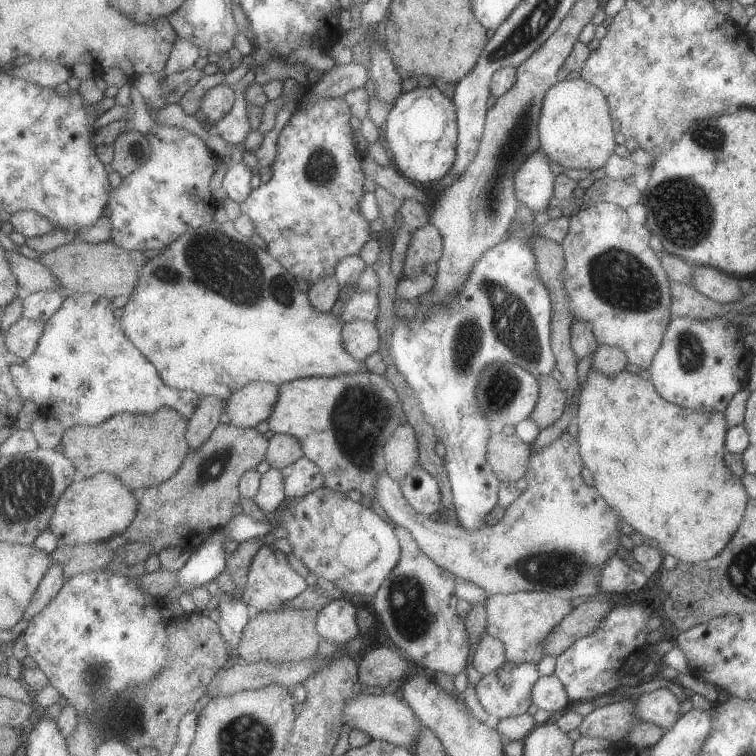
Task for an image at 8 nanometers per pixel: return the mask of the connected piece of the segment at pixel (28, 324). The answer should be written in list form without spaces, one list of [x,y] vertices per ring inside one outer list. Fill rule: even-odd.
[[[23,316],[9,330],[8,339],[6,339],[9,349],[27,361],[36,354],[46,327],[45,322]]]

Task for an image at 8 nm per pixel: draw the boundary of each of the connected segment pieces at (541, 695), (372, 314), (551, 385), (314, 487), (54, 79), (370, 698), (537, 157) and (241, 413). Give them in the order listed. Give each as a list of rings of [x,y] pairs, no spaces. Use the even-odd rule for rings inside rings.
[[[553,674],[551,676],[541,676],[532,689],[533,703],[539,709],[550,711],[552,714],[556,710],[566,708],[569,696],[562,682]]]
[[[356,287],[354,290],[355,292],[349,297],[345,308],[342,310],[342,320],[346,322],[346,324],[352,323],[355,320],[367,320],[377,324],[377,320],[380,316],[380,297],[378,293],[374,290],[370,292],[364,290],[362,292],[357,292]]]
[[[539,376],[539,399],[530,418],[545,429],[554,424],[563,414],[567,405],[567,394],[552,376]]]
[[[307,456],[285,468],[284,472],[290,499],[306,496],[326,486],[326,474]]]
[[[32,60],[19,67],[11,65],[5,71],[50,88],[56,88],[56,86],[67,83],[74,76],[71,68],[65,64],[50,62],[50,60]]]
[[[362,693],[348,703],[346,716],[347,724],[350,724],[353,729],[365,730],[375,739],[388,741],[401,747],[412,748],[421,737],[421,720],[418,720],[413,707],[398,694],[369,695]]]
[[[534,151],[524,162],[523,165],[516,171],[514,175],[515,193],[520,204],[526,205],[533,214],[548,210],[548,201],[552,198],[555,187],[556,174],[550,168],[549,156],[544,151]]]
[[[257,382],[236,391],[228,400],[226,421],[250,428],[271,420],[281,399],[281,387],[274,383]]]

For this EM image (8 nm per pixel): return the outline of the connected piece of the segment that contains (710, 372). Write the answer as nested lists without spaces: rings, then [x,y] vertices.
[[[727,316],[713,319],[676,317],[669,322],[661,347],[648,370],[656,392],[679,407],[723,413],[729,400],[746,386],[754,352],[745,345],[746,333]]]

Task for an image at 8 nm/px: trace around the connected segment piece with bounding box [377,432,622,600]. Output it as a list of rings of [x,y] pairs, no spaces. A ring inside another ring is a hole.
[[[568,432],[559,436],[550,446],[533,451],[529,456],[525,474],[528,480],[527,489],[507,507],[498,524],[488,524],[475,531],[416,512],[402,494],[399,482],[387,472],[379,476],[377,499],[378,504],[396,525],[403,526],[412,533],[422,552],[425,552],[434,564],[441,565],[456,577],[473,582],[474,585],[483,588],[488,596],[507,595],[518,591],[540,591],[566,600],[579,596],[586,598],[601,590],[601,567],[616,554],[622,532],[618,530],[618,512],[608,508],[602,496],[598,496],[595,485],[586,485],[582,479],[580,472],[583,466],[578,441],[570,437]]]

